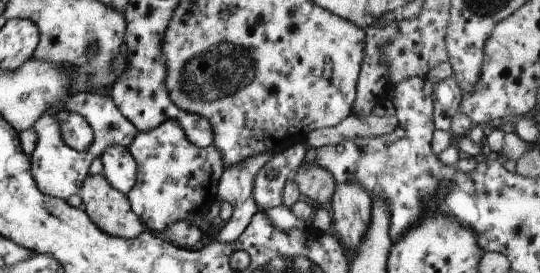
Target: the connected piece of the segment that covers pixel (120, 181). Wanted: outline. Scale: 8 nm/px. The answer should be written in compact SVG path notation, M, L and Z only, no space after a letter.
M120 145L107 147L100 156L103 177L125 195L132 190L137 179L137 162L132 153Z

